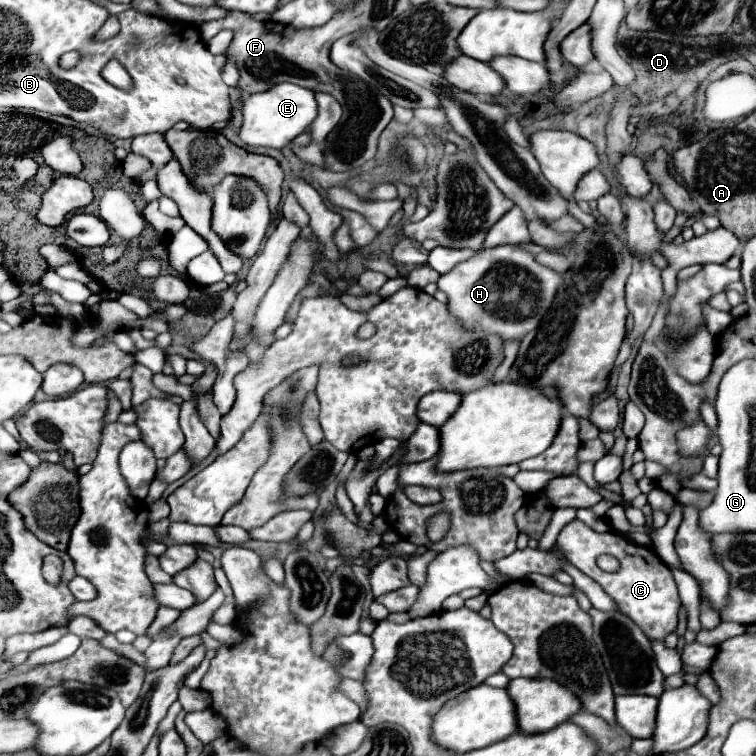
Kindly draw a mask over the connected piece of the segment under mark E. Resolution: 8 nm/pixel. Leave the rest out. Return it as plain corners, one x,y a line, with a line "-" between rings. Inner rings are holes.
276,84
268,92
252,94
242,104
244,124
240,130
240,138
250,146
266,146
266,148
286,148
298,134
306,132
310,124
316,120
318,102
312,90
306,90
296,84

